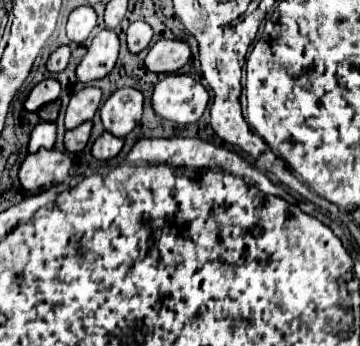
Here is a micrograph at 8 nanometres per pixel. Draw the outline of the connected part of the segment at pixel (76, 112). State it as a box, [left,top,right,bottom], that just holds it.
[65,87,101,129]

